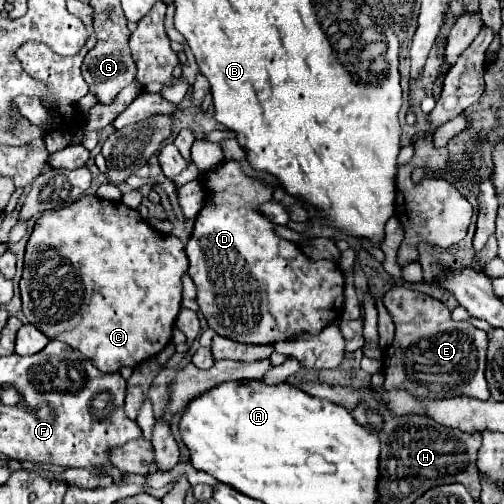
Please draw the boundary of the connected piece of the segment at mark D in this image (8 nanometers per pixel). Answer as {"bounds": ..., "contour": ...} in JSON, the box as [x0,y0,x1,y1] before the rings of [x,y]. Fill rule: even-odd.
{"bounds":[186,161,344,345],"contour":[[[224,161],[220,163],[218,167],[214,167],[212,171],[208,171],[206,175],[206,193],[208,193],[208,199],[194,223],[194,231],[192,231],[192,237],[186,245],[186,253],[188,253],[188,259],[190,259],[190,269],[188,269],[188,275],[192,277],[192,281],[196,283],[196,289],[198,289],[198,305],[200,305],[200,311],[202,315],[206,317],[208,321],[208,327],[214,329],[218,335],[222,337],[228,337],[228,339],[234,339],[238,343],[252,343],[252,345],[264,345],[264,343],[278,343],[278,341],[284,341],[284,339],[294,339],[296,333],[320,333],[328,323],[334,323],[338,321],[340,313],[342,313],[342,301],[344,301],[344,275],[340,271],[340,267],[334,263],[334,261],[310,261],[308,257],[304,257],[304,253],[300,251],[298,245],[290,243],[290,241],[284,241],[280,239],[276,233],[274,233],[274,223],[270,223],[264,215],[260,215],[258,211],[258,205],[266,203],[272,199],[272,189],[256,179],[248,179],[242,171],[240,171],[240,165],[236,161]]]}

